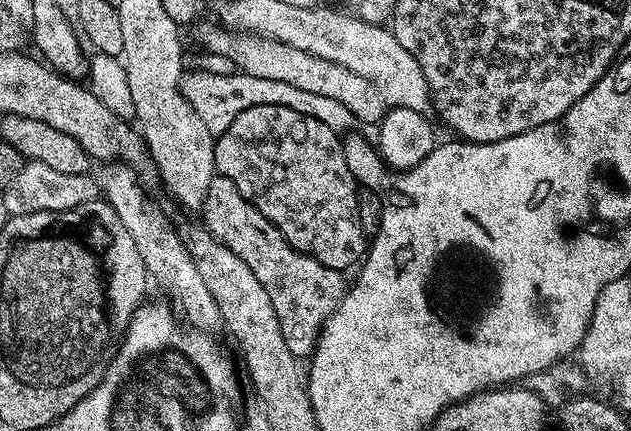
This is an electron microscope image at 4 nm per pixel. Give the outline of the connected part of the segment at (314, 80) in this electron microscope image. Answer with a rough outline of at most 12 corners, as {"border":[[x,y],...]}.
{"border":[[221,24],[201,49],[239,71],[282,80],[378,124],[384,96],[364,76],[258,34]]}

